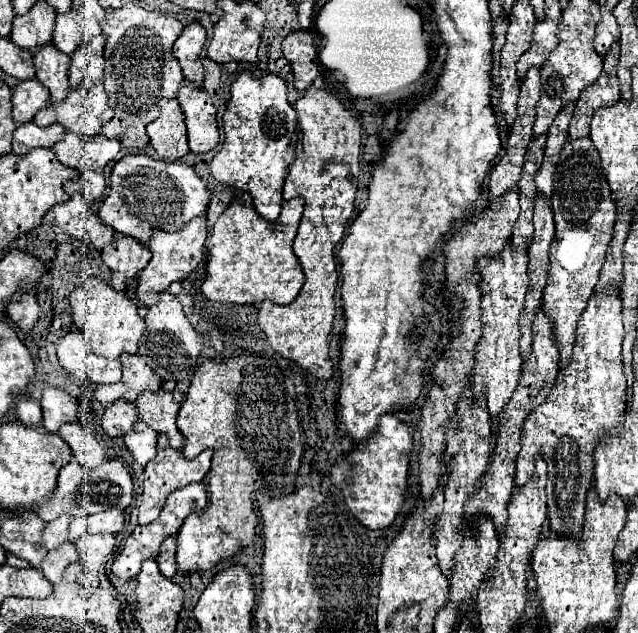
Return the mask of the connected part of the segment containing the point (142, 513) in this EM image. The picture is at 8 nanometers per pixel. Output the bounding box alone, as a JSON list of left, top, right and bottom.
[137,434,213,524]

